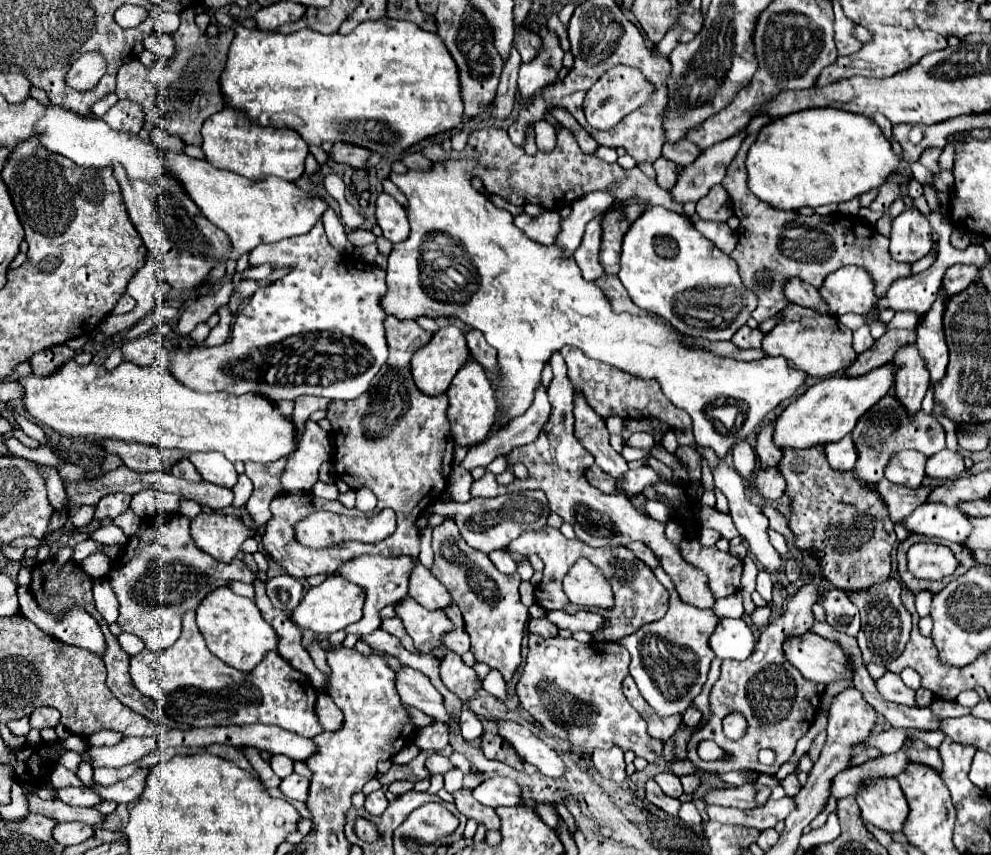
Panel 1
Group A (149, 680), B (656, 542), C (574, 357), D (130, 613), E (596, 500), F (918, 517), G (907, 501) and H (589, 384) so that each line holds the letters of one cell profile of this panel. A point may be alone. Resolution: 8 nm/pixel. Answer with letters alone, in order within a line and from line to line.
A
B E
C H
D
F
G

